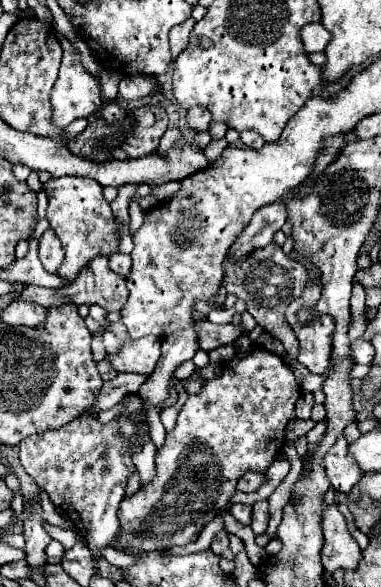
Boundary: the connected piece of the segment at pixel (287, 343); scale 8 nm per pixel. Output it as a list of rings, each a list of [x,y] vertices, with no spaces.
[[[274,242],[268,244],[266,248],[254,250],[250,256],[240,258],[240,260],[226,254],[222,268],[224,268],[222,286],[226,288],[226,292],[234,294],[236,298],[242,298],[248,304],[248,312],[254,316],[258,326],[262,326],[264,332],[272,334],[274,338],[278,338],[284,344],[286,358],[296,358],[298,342],[296,342],[296,336],[294,336],[290,324],[284,318],[284,312],[286,312],[286,306],[302,294],[306,280],[308,280],[306,268],[302,264],[290,260],[282,252],[282,248]]]

